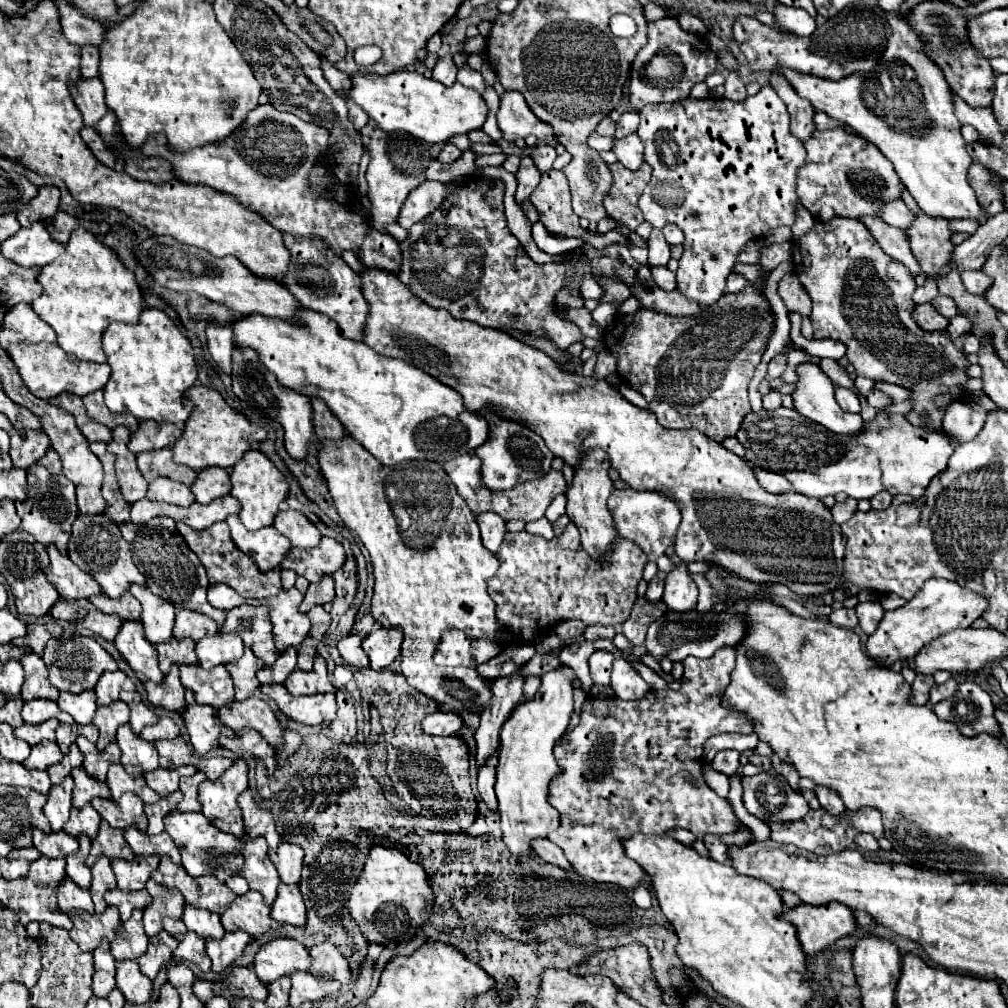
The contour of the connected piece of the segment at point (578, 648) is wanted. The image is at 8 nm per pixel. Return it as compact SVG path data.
M582 640L578 644L572 644L568 648L564 648L560 652L560 662L568 668L572 668L578 676L578 680L582 682L582 690L588 694L588 690L594 686L590 674L588 674L588 658L590 654L598 652L598 650L606 650L606 652L612 652L616 654L618 648L614 646L612 640Z

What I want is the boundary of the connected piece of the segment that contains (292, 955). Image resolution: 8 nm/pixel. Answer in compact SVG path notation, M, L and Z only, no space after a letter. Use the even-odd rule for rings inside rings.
M272 938L254 956L254 972L266 984L298 970L306 972L310 964L308 948L292 938Z

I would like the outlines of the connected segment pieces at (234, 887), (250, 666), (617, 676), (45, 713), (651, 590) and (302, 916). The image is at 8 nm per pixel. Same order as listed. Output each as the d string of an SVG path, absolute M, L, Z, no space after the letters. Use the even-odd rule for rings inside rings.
M239 874L228 878L225 884L237 895L243 895L250 890L248 883Z
M250 648L244 650L244 656L236 662L230 662L226 664L226 670L230 672L232 680L234 680L234 694L236 694L236 700L246 700L248 696L252 696L256 690L258 690L258 678L256 678L256 672L264 668L262 660L258 660Z
M620 654L614 658L610 686L614 690L614 696L620 700L640 700L650 690L650 686L640 678L640 674Z
M42 698L24 702L24 706L22 706L22 718L24 718L24 722L30 722L30 724L40 724L40 722L44 722L48 718L58 718L60 722L68 722L68 724L74 722L74 720L70 720L70 716L66 712L62 712L58 708L56 702L42 700Z
M658 572L658 574L648 582L648 590L646 590L648 600L656 602L656 600L662 598L662 592L664 592L664 578L666 578L666 574L664 574L664 572Z
M280 884L278 886L278 896L272 904L270 916L280 924L294 924L294 926L306 924L306 908L304 908L300 888Z

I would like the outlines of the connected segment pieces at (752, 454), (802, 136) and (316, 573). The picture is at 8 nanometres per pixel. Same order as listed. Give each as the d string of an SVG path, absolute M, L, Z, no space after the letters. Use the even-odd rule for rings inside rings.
M780 408L776 412L762 410L758 414L750 412L744 418L736 438L746 448L746 458L752 464L784 474L784 478L792 484L792 488L796 492L800 492L808 498L818 498L818 500L822 500L828 494L838 494L838 492L846 492L848 496L862 500L862 498L872 498L874 494L878 494L882 490L890 492L892 496L908 494L914 500L918 500L924 494L930 480L946 470L948 458L952 456L952 452L958 446L958 440L948 436L944 430L912 426L904 414L878 412L872 422L864 422L862 434L858 434L854 438L854 436L838 436L812 420L800 418L794 408Z
M774 72L770 74L770 86L778 92L778 96L784 100L790 116L792 116L792 124L790 124L790 130L792 134L798 138L798 140L808 140L812 136L812 132L816 130L814 128L814 108L808 100L800 98L794 88L790 88L790 84L786 82L786 78L780 74L780 72Z
M322 538L316 548L292 548L290 556L282 560L282 568L294 570L310 582L320 582L322 576L334 574L346 562L346 552L334 538Z

